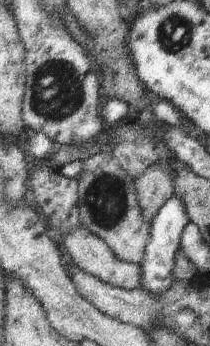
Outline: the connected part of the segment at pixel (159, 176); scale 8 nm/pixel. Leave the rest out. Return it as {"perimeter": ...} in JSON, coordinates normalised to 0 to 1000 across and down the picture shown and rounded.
{"perimeter":[[[800,468],[738,474],[638,520],[638,532],[681,633],[714,650],[776,590],[829,564],[819,486]]]}

